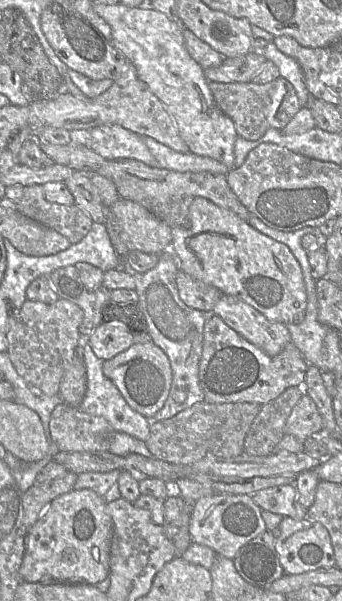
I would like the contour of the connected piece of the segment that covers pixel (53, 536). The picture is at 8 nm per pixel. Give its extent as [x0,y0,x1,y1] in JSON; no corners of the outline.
[21,489,113,585]

